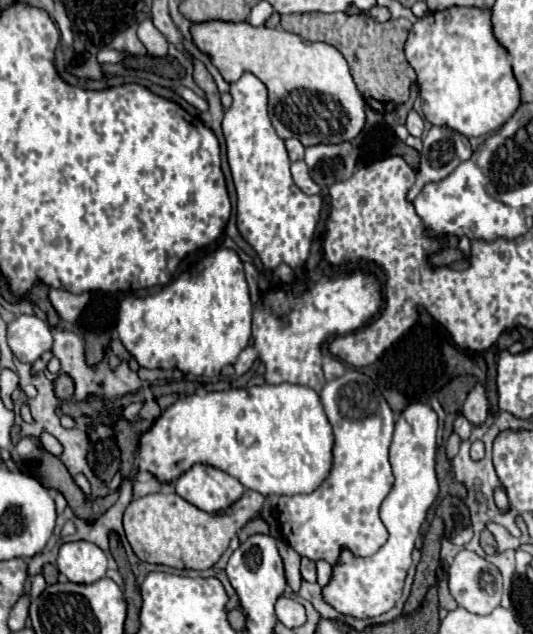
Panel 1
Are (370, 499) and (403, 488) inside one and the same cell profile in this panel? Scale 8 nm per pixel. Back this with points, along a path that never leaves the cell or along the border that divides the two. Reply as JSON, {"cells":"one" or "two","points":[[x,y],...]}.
{"cells":"two","points":[[388,535],[388,531],[383,521],[381,521],[379,509],[393,486],[389,452]]}

